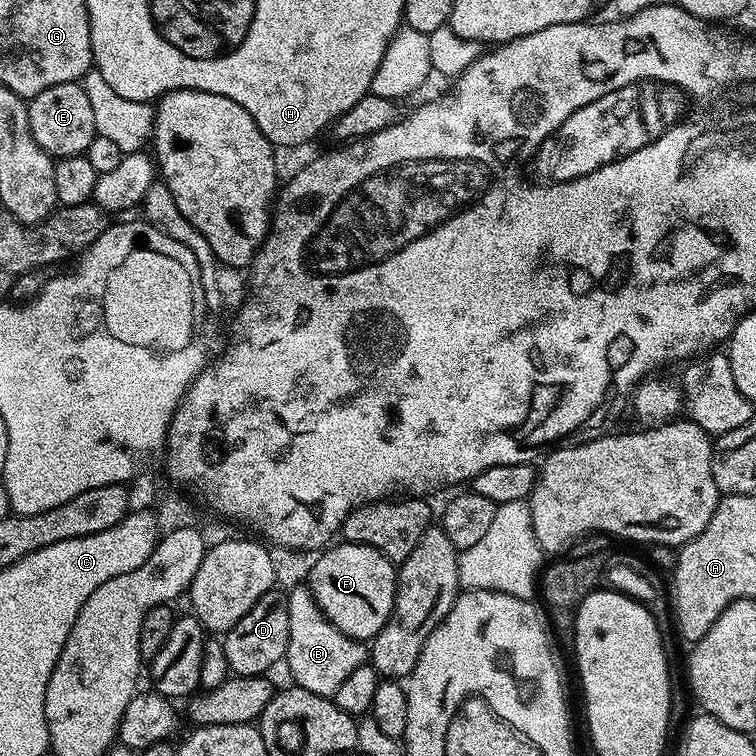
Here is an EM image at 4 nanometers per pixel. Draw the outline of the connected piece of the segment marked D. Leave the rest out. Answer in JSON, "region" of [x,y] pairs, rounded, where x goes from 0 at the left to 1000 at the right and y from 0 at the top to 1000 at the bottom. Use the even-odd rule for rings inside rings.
{"region":[[[370,780],[347,786],[324,815],[303,836],[295,837],[294,851],[299,860],[299,876],[313,894],[348,894],[358,890],[365,877],[381,866],[384,849],[384,807],[381,790]]]}

